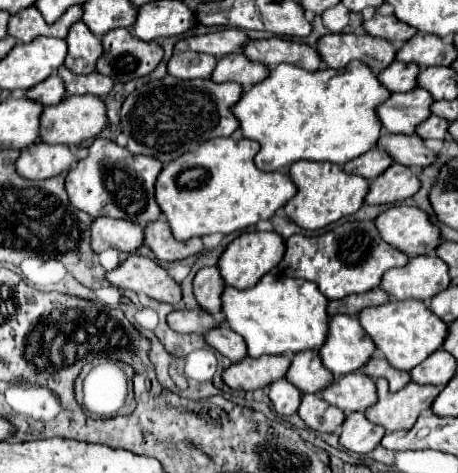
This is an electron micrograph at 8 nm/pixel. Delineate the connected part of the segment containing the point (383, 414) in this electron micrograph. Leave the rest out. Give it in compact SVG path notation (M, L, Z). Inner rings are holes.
M376 379L378 401L364 411L366 419L382 425L388 433L398 429L412 429L418 415L428 409L434 397L440 393L434 385L408 383L404 389L392 393L386 379Z

